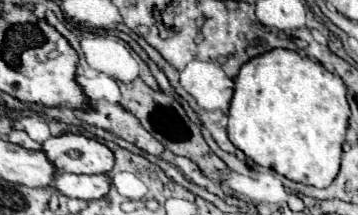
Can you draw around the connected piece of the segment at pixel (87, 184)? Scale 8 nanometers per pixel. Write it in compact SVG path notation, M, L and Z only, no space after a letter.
M56 173L52 179L52 187L58 189L62 195L72 199L102 199L110 189L108 175L66 175Z

